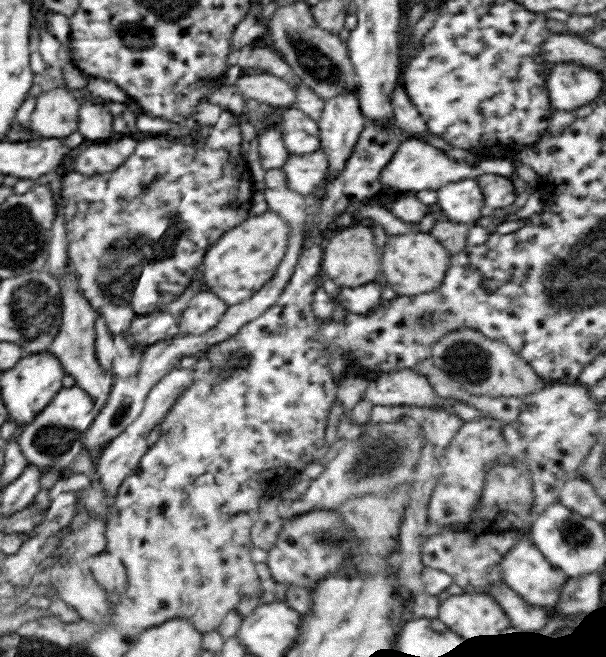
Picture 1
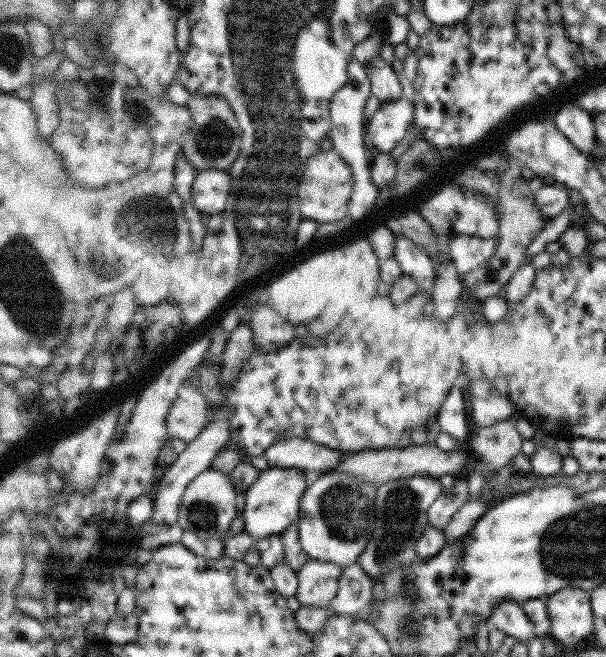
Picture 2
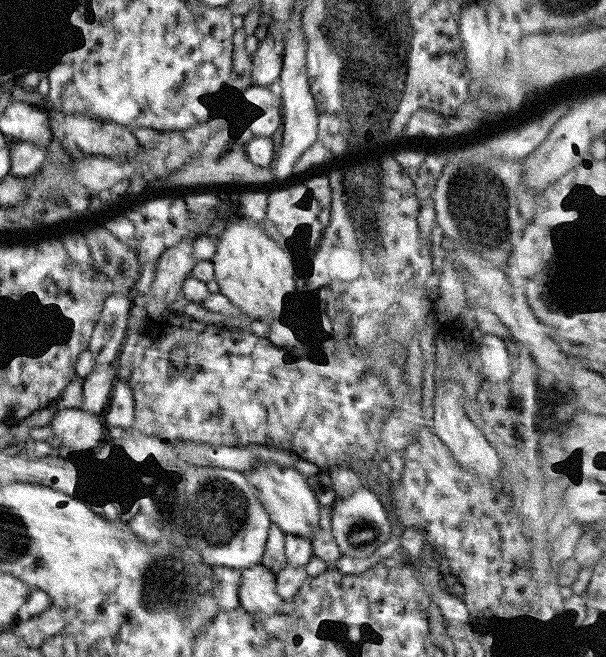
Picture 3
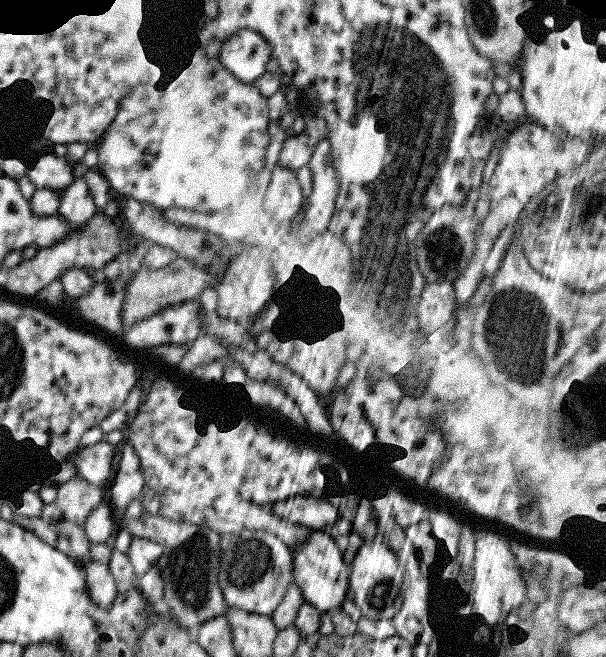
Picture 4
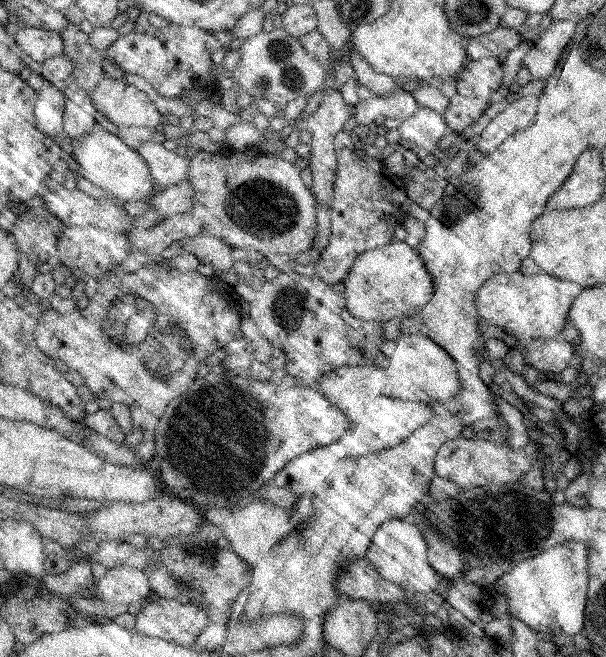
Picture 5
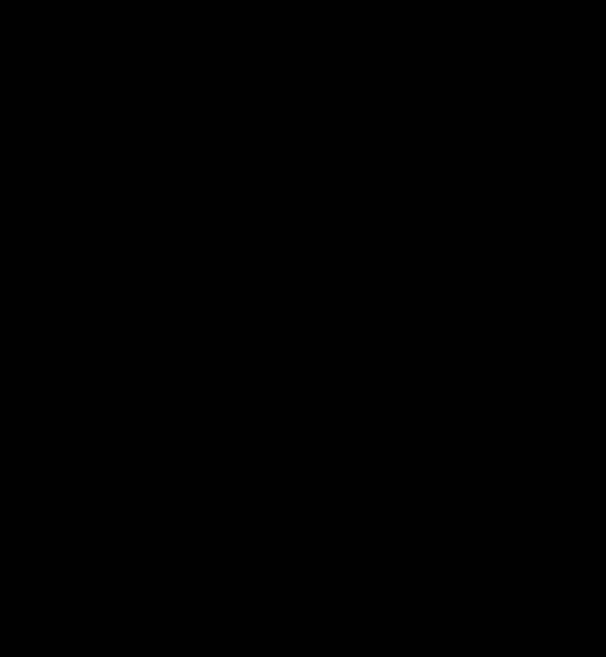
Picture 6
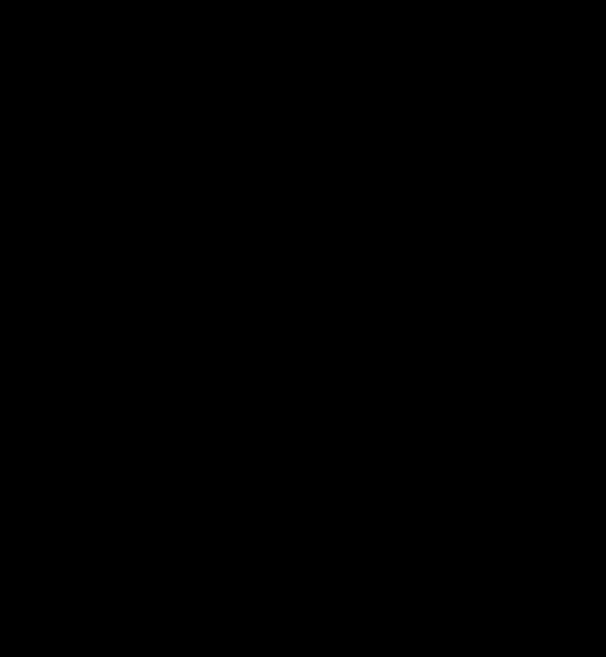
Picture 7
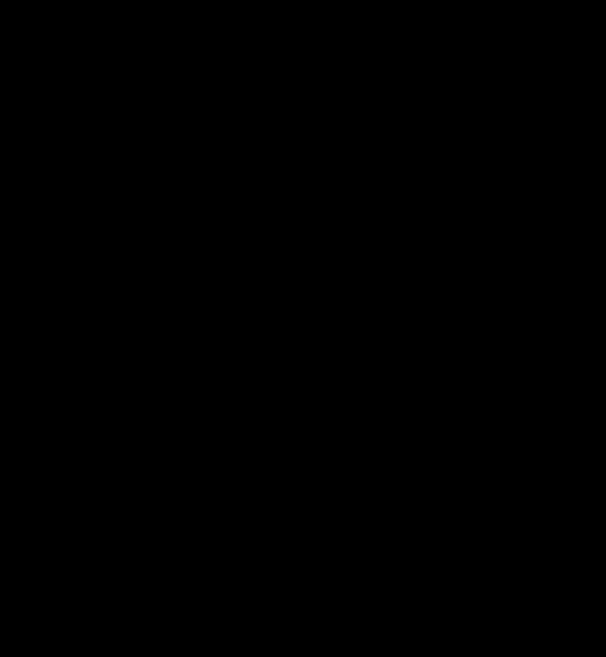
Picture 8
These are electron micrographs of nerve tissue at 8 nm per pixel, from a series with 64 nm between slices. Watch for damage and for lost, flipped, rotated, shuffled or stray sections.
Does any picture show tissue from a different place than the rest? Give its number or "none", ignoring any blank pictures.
5

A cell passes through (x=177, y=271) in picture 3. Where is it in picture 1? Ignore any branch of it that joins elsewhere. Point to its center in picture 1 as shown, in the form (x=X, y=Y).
(x=304, y=174)

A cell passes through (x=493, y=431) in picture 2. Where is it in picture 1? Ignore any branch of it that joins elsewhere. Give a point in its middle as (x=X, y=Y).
(x=55, y=114)

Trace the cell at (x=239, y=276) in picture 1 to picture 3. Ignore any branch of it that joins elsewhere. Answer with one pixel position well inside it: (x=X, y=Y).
(x=253, y=271)

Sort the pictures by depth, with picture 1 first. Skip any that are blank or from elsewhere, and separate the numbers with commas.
1, 4, 2, 3

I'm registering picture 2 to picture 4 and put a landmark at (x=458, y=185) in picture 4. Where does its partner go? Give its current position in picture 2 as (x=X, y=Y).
(x=211, y=73)

